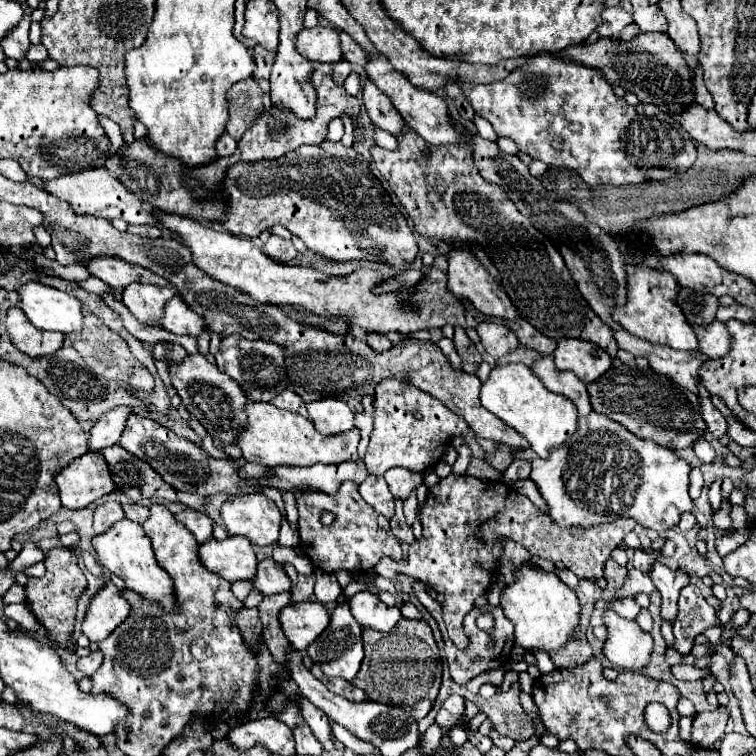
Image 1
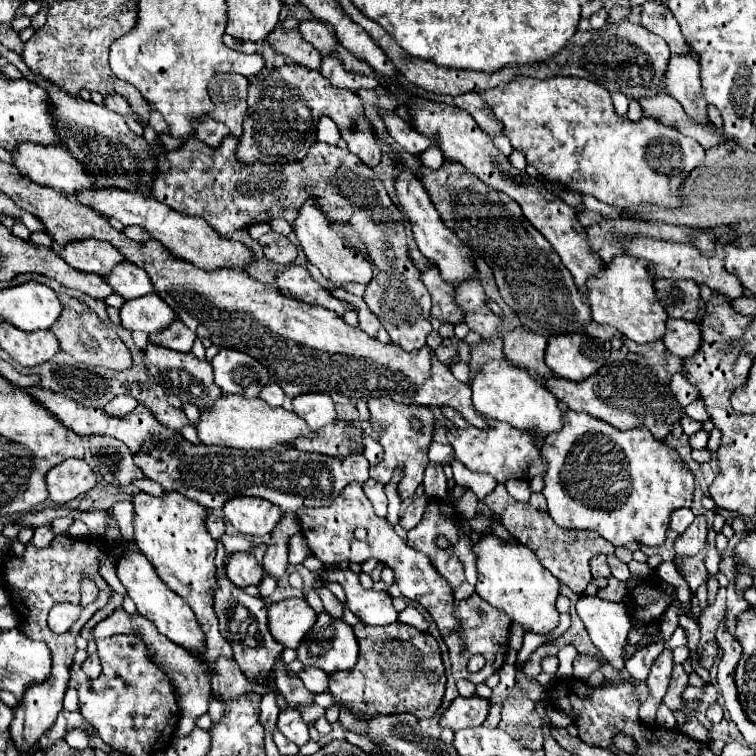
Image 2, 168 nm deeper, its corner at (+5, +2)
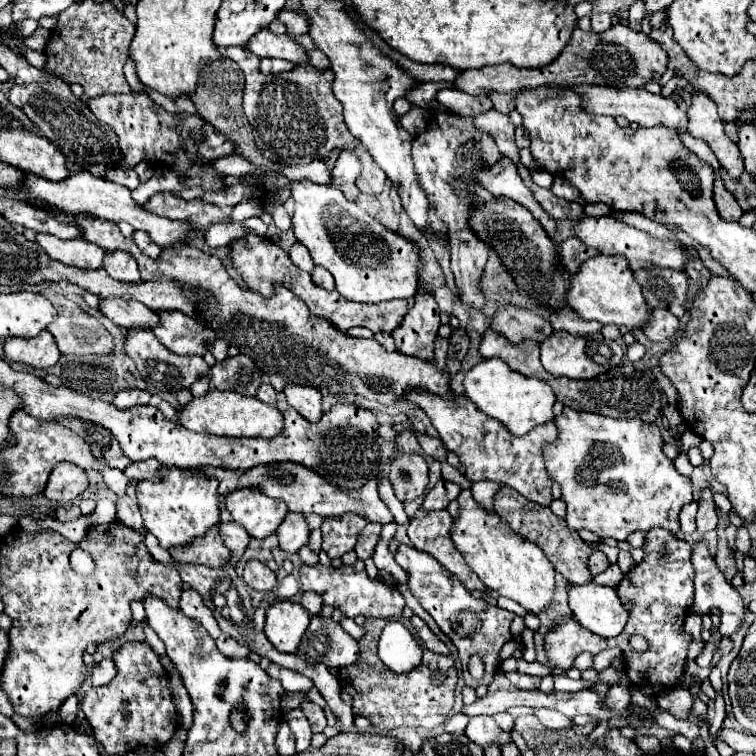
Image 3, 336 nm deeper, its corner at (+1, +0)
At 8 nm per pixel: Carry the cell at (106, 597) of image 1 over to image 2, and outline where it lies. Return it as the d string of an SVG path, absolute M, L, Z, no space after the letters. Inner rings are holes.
M122 608L116 610L110 618L102 620L94 628L94 636L96 638L106 638L106 636L114 636L114 634L134 634L134 636L140 636L142 638L142 642L146 644L152 660L168 674L168 678L172 680L172 684L176 688L176 702L178 702L178 708L180 708L180 724L176 726L176 732L174 734L176 736L188 736L188 732L192 732L192 728L196 726L194 720L200 714L206 714L208 712L208 700L210 700L210 692L212 692L208 664L200 662L194 656L188 656L188 652L184 652L184 648L172 644L166 636L160 636L156 632L156 626L150 620L144 620L144 616L140 616L140 614L130 616Z

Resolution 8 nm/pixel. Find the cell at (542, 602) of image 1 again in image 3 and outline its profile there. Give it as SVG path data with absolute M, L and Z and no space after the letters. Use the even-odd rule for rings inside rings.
M460 490L458 502L460 518L452 526L452 540L462 552L468 566L490 590L494 590L498 596L516 600L520 606L526 608L528 614L540 614L542 610L546 610L556 590L556 572L544 552L536 544L524 540L514 530L510 530L508 522L504 522L500 516L490 516L488 512L484 512L472 498L470 490Z

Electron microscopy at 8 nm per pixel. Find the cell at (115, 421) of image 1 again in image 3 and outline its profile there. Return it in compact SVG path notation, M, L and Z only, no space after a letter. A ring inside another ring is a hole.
M122 390L114 398L114 406L120 410L130 410L132 406L144 406L150 400L150 392L144 390Z

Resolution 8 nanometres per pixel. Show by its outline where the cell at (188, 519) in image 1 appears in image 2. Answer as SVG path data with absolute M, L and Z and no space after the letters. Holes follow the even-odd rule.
M210 514L208 520L206 520L206 528L208 528L208 532L210 532L216 540L220 540L222 534L226 532L226 522L224 522L222 516L214 516L214 514Z

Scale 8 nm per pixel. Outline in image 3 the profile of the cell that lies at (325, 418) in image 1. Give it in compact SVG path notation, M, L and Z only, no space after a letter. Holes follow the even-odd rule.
M286 386L284 388L288 404L308 422L318 422L322 418L322 396L316 388L310 386Z

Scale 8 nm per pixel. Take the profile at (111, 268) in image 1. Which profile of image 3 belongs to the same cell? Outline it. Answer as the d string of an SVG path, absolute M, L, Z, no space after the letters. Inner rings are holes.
M38 234L36 242L46 250L46 254L62 264L68 266L76 266L76 268L84 268L84 270L96 270L102 268L104 262L104 254L106 250L102 250L100 246L86 242L84 238L76 238L76 240L60 240L52 234Z

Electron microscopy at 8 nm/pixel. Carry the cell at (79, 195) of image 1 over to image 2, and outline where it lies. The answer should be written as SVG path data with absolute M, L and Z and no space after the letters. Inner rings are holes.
M22 142L12 150L12 164L14 168L22 174L28 176L32 182L42 184L42 186L50 186L54 190L60 190L64 194L76 194L80 190L88 190L88 186L92 188L96 184L96 180L84 172L84 168L70 156L70 152L60 146L60 144L52 144L52 146L42 146L42 144L32 144L32 142Z

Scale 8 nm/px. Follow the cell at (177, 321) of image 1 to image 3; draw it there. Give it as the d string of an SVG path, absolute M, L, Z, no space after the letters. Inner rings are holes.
M122 298L102 300L100 312L108 316L114 324L132 330L132 328L154 328L160 324L160 314L144 306L142 302L126 302Z

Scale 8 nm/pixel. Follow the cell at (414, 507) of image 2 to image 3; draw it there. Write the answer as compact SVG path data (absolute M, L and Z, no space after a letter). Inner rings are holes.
M440 480L426 496L422 502L422 510L444 510L460 492L458 484Z

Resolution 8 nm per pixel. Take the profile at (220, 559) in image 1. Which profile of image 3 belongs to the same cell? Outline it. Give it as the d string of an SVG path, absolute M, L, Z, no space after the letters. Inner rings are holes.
M248 560L242 578L250 588L262 592L270 592L270 588L276 586L276 574L260 560Z

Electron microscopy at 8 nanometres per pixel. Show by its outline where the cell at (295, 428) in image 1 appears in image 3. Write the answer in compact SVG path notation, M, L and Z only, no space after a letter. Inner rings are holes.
M210 390L200 398L192 398L190 404L178 416L180 424L188 430L228 438L274 438L284 428L284 416L276 406L260 402L258 398L242 396L238 392Z

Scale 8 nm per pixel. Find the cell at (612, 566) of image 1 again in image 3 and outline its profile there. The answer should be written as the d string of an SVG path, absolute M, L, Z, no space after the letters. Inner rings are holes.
M596 550L590 558L588 558L588 568L590 568L590 572L596 576L596 574L602 574L606 568L610 566L610 562L608 562L608 558L604 556L604 552L600 552L600 550Z

